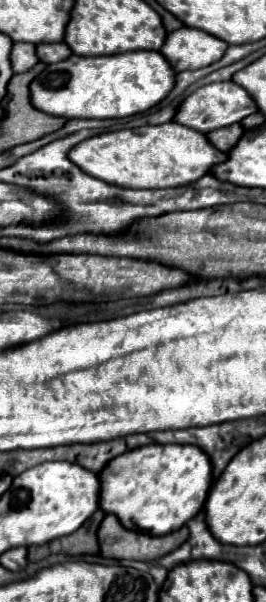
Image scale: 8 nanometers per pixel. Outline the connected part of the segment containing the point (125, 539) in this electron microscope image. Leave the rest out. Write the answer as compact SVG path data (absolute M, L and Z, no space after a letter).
M106 514L106 518L100 524L100 550L104 558L114 560L144 560L154 562L178 546L182 546L188 540L188 528L184 526L178 532L166 534L166 536L150 536L142 532L126 530L118 516Z

